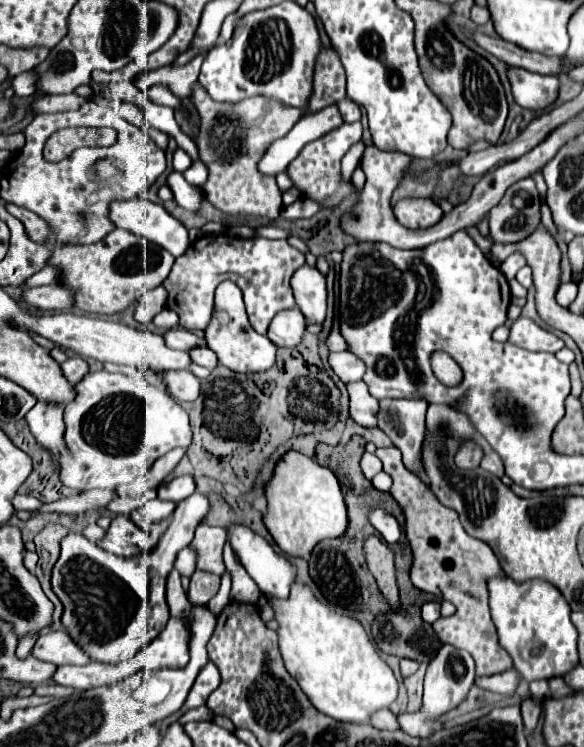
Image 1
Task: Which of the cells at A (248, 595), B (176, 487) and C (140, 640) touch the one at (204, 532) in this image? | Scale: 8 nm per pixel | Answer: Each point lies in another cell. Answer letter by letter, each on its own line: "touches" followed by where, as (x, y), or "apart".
A: touches (222, 554)
B: apart
C: touches (194, 532)

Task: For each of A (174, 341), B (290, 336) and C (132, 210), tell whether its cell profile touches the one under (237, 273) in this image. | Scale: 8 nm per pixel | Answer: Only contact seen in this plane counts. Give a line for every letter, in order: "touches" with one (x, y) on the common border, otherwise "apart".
A: touches (188, 329)
B: touches (278, 314)
C: touches (184, 252)

